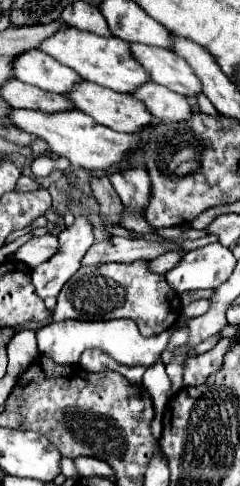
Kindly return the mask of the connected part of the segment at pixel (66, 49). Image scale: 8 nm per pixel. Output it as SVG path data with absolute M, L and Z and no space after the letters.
M64 27L64 29L56 31L52 37L44 39L38 49L52 55L62 65L68 65L76 73L80 73L82 79L94 81L94 83L114 89L118 93L132 93L138 85L148 81L146 71L132 57L128 43L120 41L118 37L100 37L96 33L78 31L76 27Z

